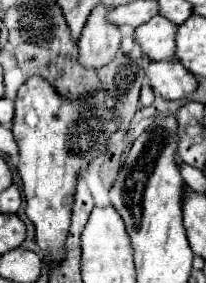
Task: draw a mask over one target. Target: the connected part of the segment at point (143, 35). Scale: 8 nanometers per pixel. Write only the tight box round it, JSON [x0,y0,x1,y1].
[133,16,177,60]

